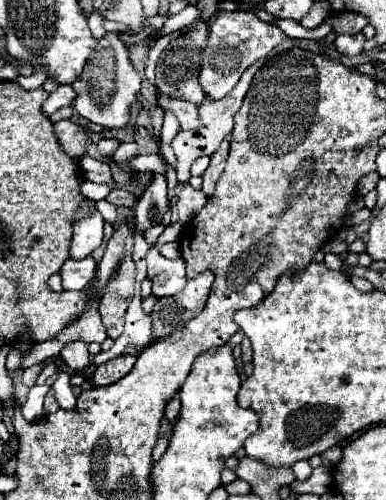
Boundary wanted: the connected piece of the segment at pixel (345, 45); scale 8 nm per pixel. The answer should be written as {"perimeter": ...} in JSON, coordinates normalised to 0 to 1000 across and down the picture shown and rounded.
{"perimeter":[[[933,64],[917,68],[917,72],[886,68],[886,72],[876,72],[876,76],[865,80],[865,92],[870,92],[870,100],[876,100],[881,108],[891,108],[891,112],[927,112],[927,108],[943,100],[943,84],[948,84],[948,76],[943,76]]]}

